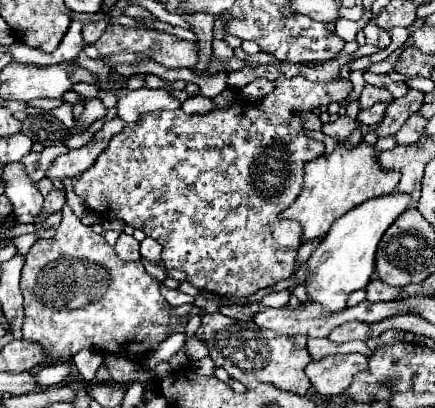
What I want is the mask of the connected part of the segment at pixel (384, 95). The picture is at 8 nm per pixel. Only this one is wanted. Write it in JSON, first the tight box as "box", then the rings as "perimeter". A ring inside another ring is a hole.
{"box":[360,84,392,108],"perimeter":[[[366,84],[364,90],[362,90],[362,96],[360,96],[360,108],[370,108],[376,102],[388,102],[388,100],[392,100],[392,96],[390,96],[388,90]]]}

